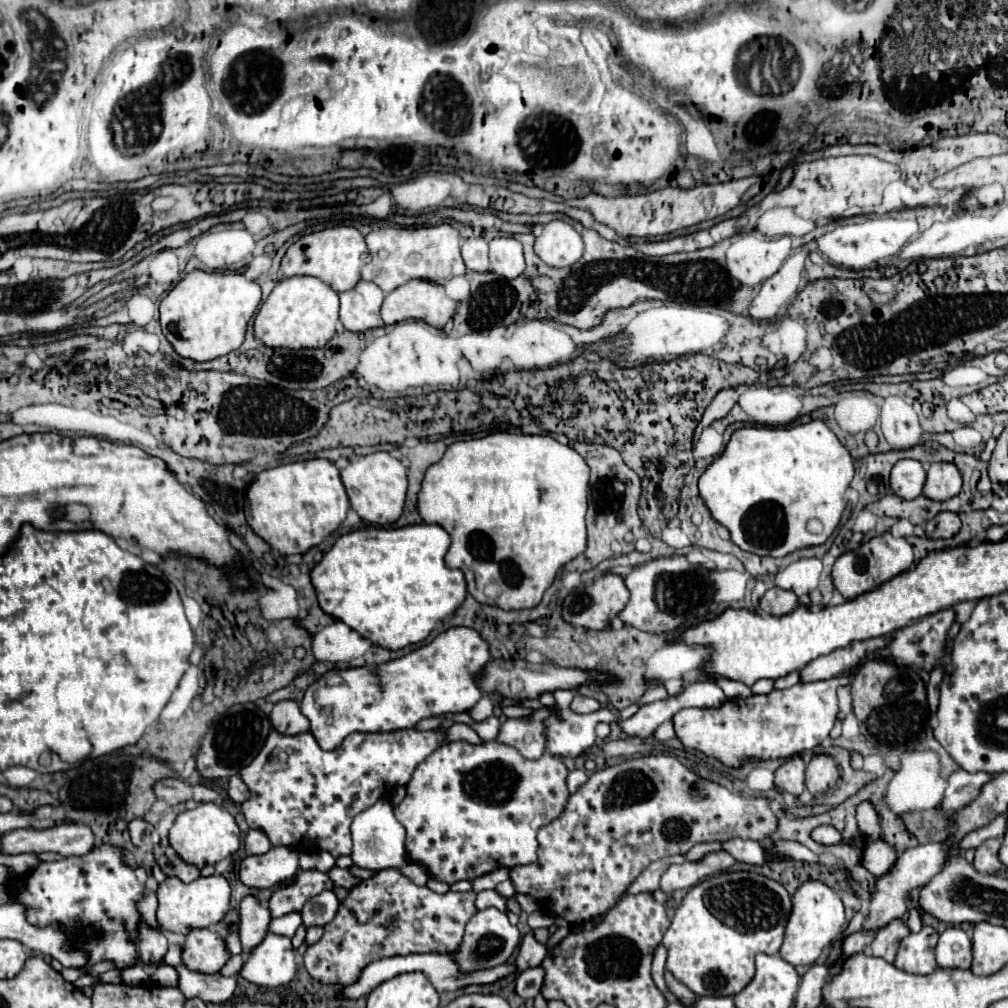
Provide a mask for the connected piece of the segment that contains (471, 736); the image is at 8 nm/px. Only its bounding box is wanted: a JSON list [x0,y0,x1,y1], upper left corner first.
[444,723,480,743]

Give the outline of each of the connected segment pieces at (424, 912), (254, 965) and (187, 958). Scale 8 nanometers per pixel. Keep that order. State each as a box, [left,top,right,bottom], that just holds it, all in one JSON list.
[[304,869,476,985],[240,933,296,987],[182,929,230,973]]

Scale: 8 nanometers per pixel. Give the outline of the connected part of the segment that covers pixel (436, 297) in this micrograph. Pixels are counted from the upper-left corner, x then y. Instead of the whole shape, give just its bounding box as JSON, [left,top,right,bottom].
[382,279,458,329]

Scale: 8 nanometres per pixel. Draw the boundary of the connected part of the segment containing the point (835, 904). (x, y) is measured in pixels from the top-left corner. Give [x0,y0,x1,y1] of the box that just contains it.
[780,881,844,965]

